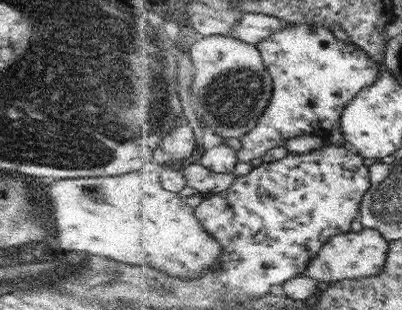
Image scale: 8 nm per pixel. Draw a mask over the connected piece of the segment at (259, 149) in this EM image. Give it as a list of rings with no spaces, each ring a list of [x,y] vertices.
[[[285,20],[285,29],[267,37],[257,46],[261,49],[266,65],[275,79],[275,92],[269,109],[261,118],[258,127],[244,136],[243,148],[239,150],[239,158],[244,163],[252,164],[254,159],[264,157],[268,151],[282,147],[294,137],[315,135],[320,131],[334,131],[338,125],[342,127],[342,117],[346,107],[360,95],[363,89],[369,88],[380,79],[382,62],[378,62],[357,44],[348,44],[338,39],[323,23],[293,23]]]

